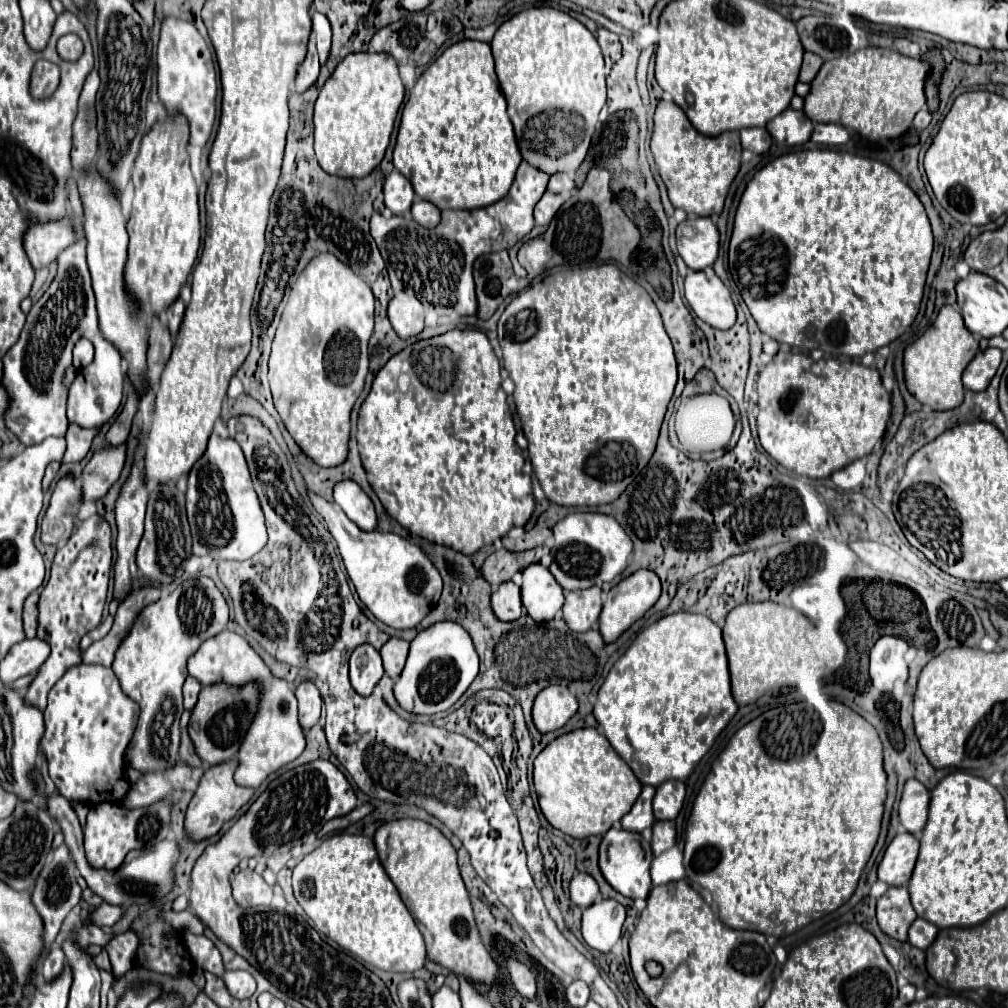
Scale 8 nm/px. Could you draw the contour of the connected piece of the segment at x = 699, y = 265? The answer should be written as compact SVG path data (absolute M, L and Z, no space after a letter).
M692 216L682 224L678 224L676 242L678 254L682 256L682 260L690 270L694 272L704 270L710 276L716 274L713 266L718 258L720 234L710 218Z

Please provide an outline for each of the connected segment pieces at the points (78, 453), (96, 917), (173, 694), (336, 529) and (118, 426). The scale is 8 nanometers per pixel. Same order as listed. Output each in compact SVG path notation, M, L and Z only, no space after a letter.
M70 422L68 432L66 432L66 444L68 444L68 448L66 448L66 454L64 454L62 462L64 464L80 462L88 454L90 446L92 446L92 440L94 440L94 436L98 432L100 432L100 428L82 428L82 426Z
M102 902L100 906L94 908L94 912L88 916L88 920L90 920L90 924L96 924L96 926L112 926L118 922L120 916L122 916L122 908Z
M190 578L170 594L148 604L134 620L128 636L120 642L112 670L128 698L140 704L140 720L126 750L126 764L140 770L162 770L174 764L180 744L182 684L188 676L186 660L200 644L228 624L228 602L210 578Z
M310 492L310 498L312 498L314 508L316 508L316 510L322 514L322 518L326 520L328 530L332 532L332 536L334 536L336 542L338 542L338 550L340 550L340 554L342 554L346 572L348 572L350 580L354 582L356 592L358 592L362 604L364 604L380 622L384 622L384 624L390 626L390 628L406 630L406 628L414 628L416 624L420 624L422 618L436 606L436 602L438 602L438 598L440 598L440 592L442 592L442 578L440 578L440 572L438 572L438 570L434 568L434 564L428 560L428 556L426 556L416 544L412 544L410 540L406 540L406 538L402 538L402 536L398 536L398 534L380 532L380 530L374 530L374 532L360 530L340 508L336 508L334 502L326 502L324 498L316 496L314 492Z
M130 392L128 400L126 400L126 404L124 404L124 408L122 408L122 412L120 412L114 422L112 422L110 430L108 430L106 436L104 436L106 446L116 448L116 446L124 444L127 440L132 420L136 414L136 410L138 410L138 400L140 400L138 394L136 394L136 392Z

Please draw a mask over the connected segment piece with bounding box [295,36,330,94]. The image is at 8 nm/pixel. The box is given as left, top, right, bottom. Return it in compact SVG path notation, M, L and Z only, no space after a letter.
M310 36L307 44L307 54L298 70L298 76L295 78L296 92L306 92L310 86L316 84L318 74L320 74L321 65L326 64L328 56L330 56L330 48L318 48L315 44L316 37Z

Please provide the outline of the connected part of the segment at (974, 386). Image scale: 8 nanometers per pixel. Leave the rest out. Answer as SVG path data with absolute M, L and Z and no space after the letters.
M988 348L978 352L964 372L964 378L962 378L964 386L974 392L986 390L986 386L990 384L990 380L994 378L1000 366L1000 360L1002 360L1002 352L998 348Z

